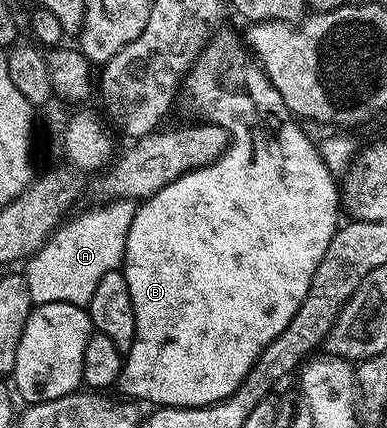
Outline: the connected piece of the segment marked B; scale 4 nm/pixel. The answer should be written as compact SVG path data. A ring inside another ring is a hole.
M301 126L282 127L277 137L265 140L266 151L254 151L253 138L236 141L217 162L202 167L199 171L188 172L184 177L160 189L160 193L138 203L136 217L132 217L132 229L128 229L124 260L124 274L128 281L128 293L132 297L136 333L129 351L125 352L122 364L120 388L122 387L123 396L143 404L154 403L150 405L158 407L208 407L212 403L220 403L234 394L234 390L242 384L244 377L260 357L263 347L267 347L280 333L284 333L284 325L288 325L296 309L300 309L308 293L308 285L312 285L312 273L316 273L316 265L320 265L320 257L324 257L328 241L332 241L334 232L340 226L340 187L336 182L336 175L324 165L315 140L310 140L304 131Z

